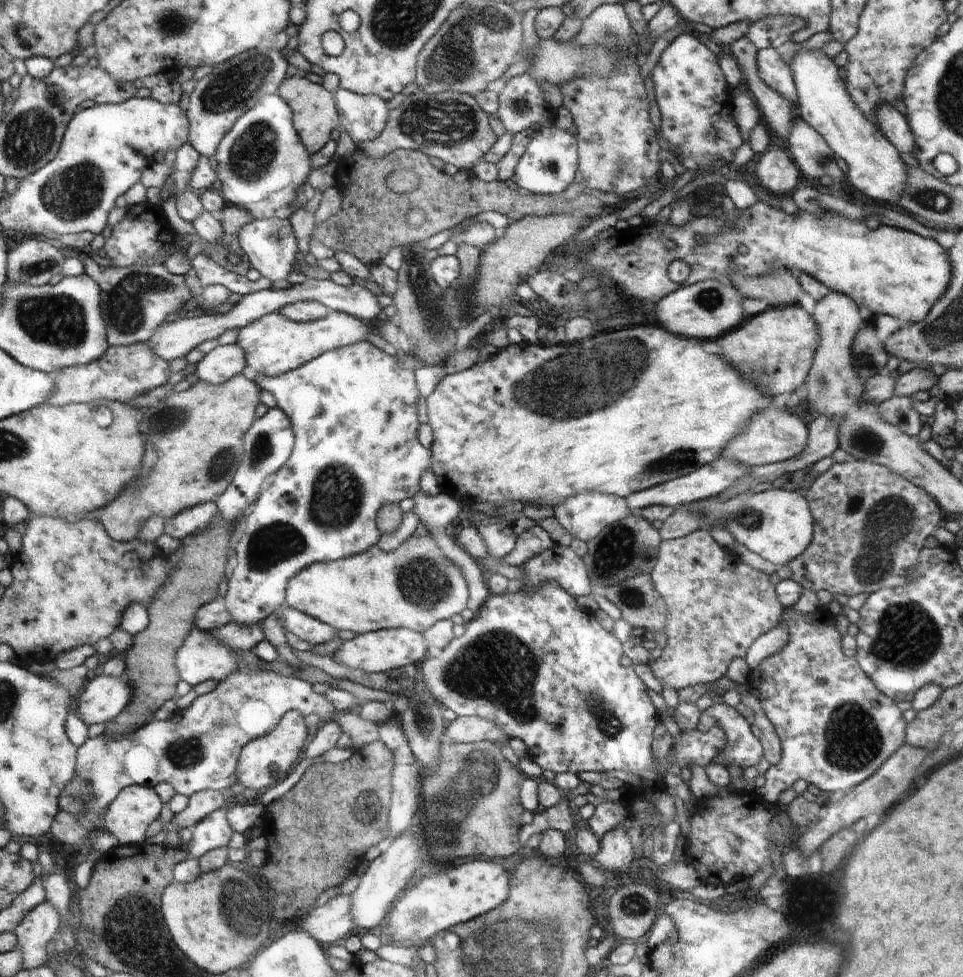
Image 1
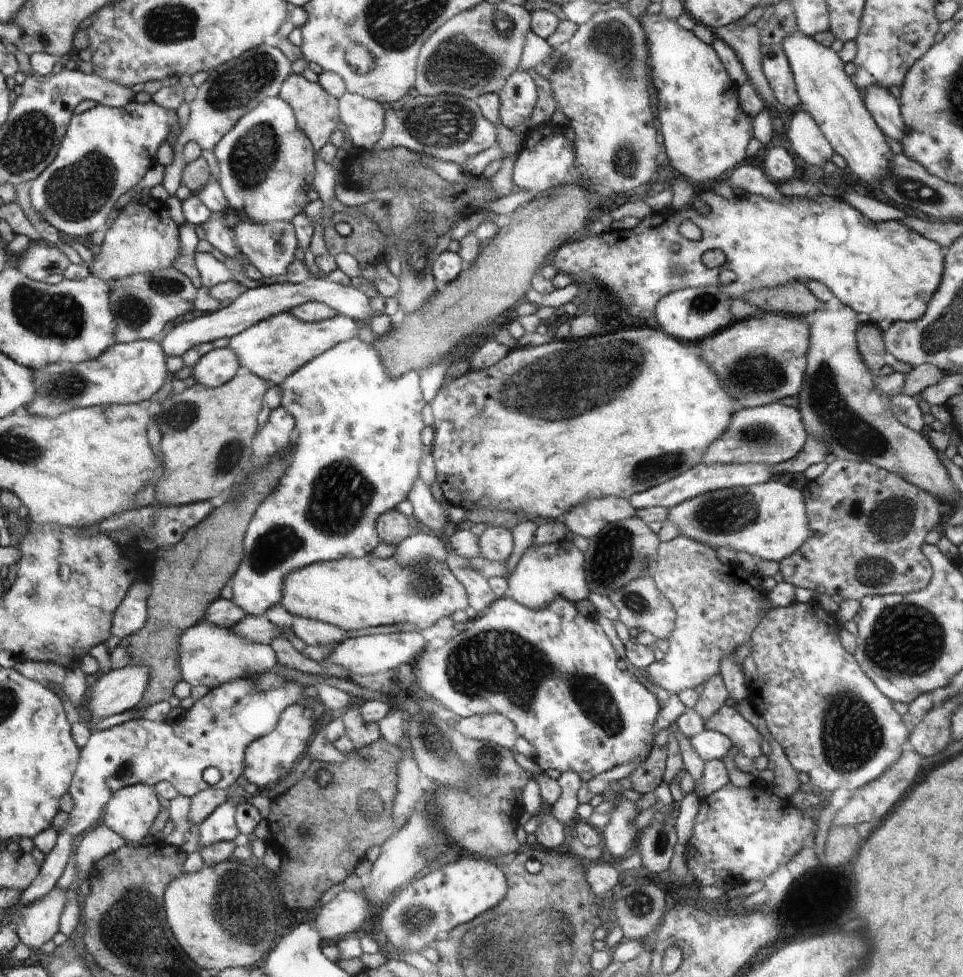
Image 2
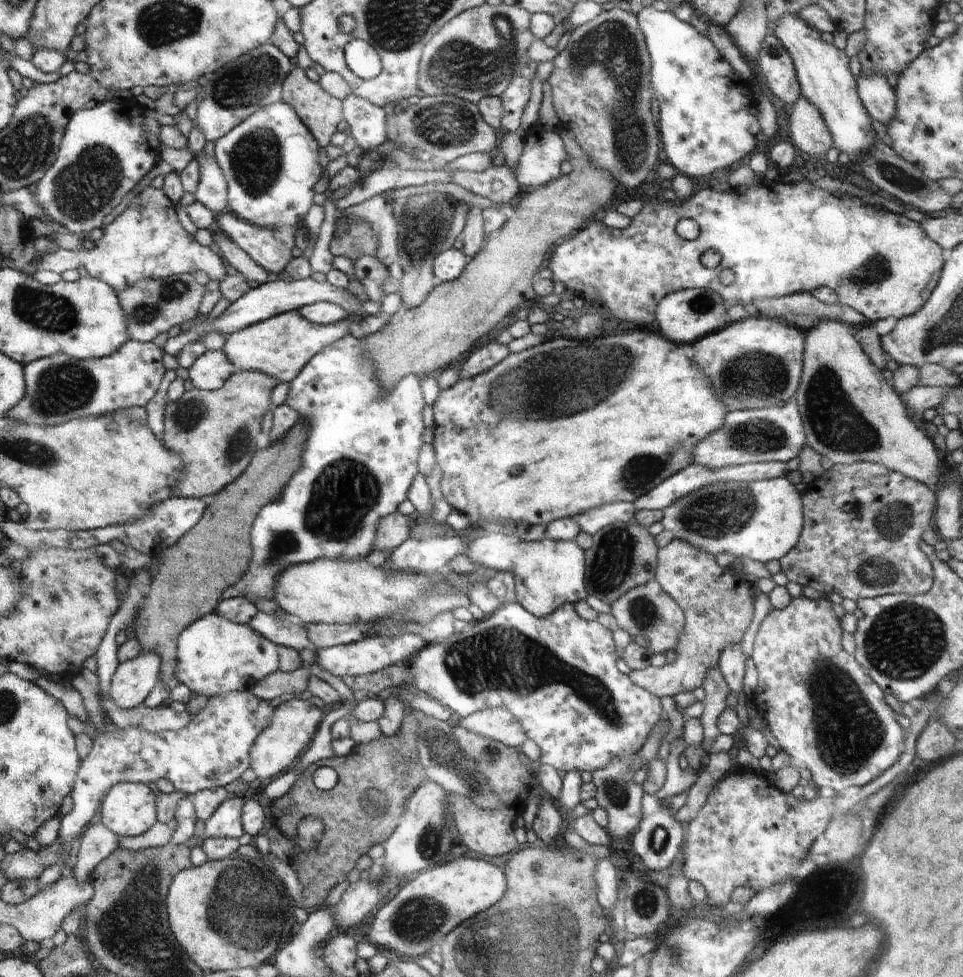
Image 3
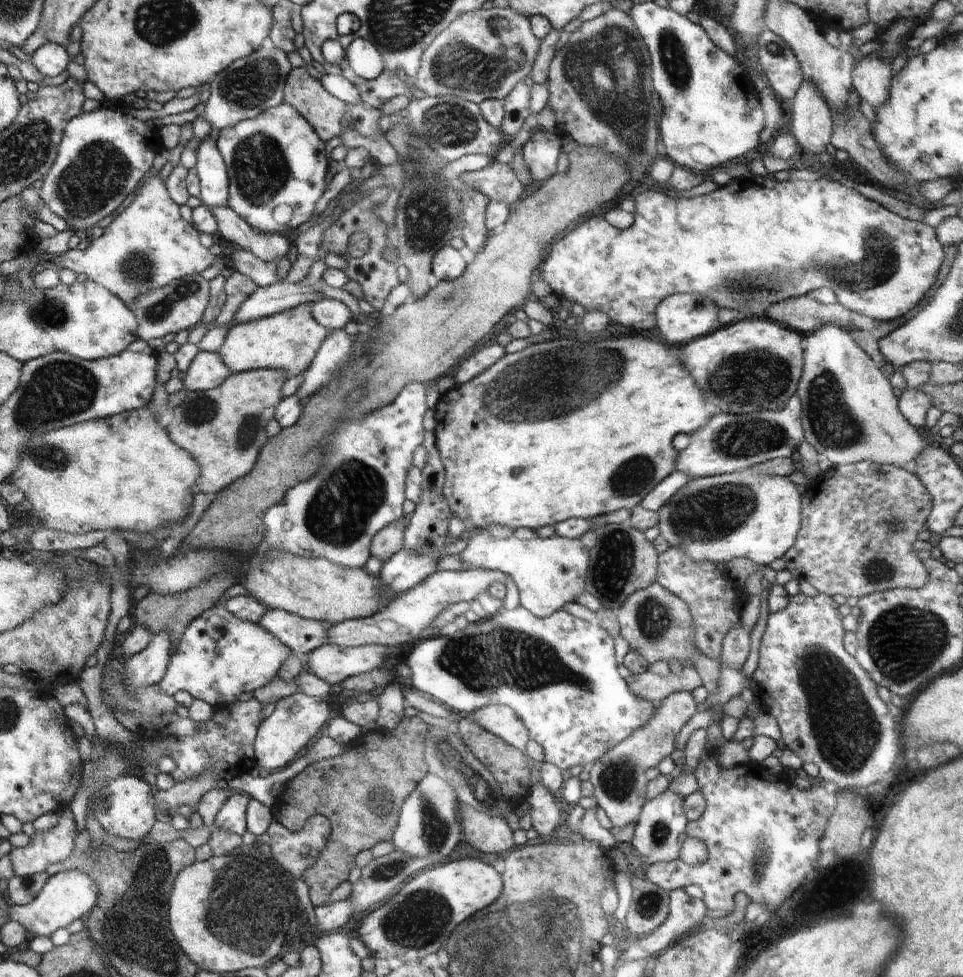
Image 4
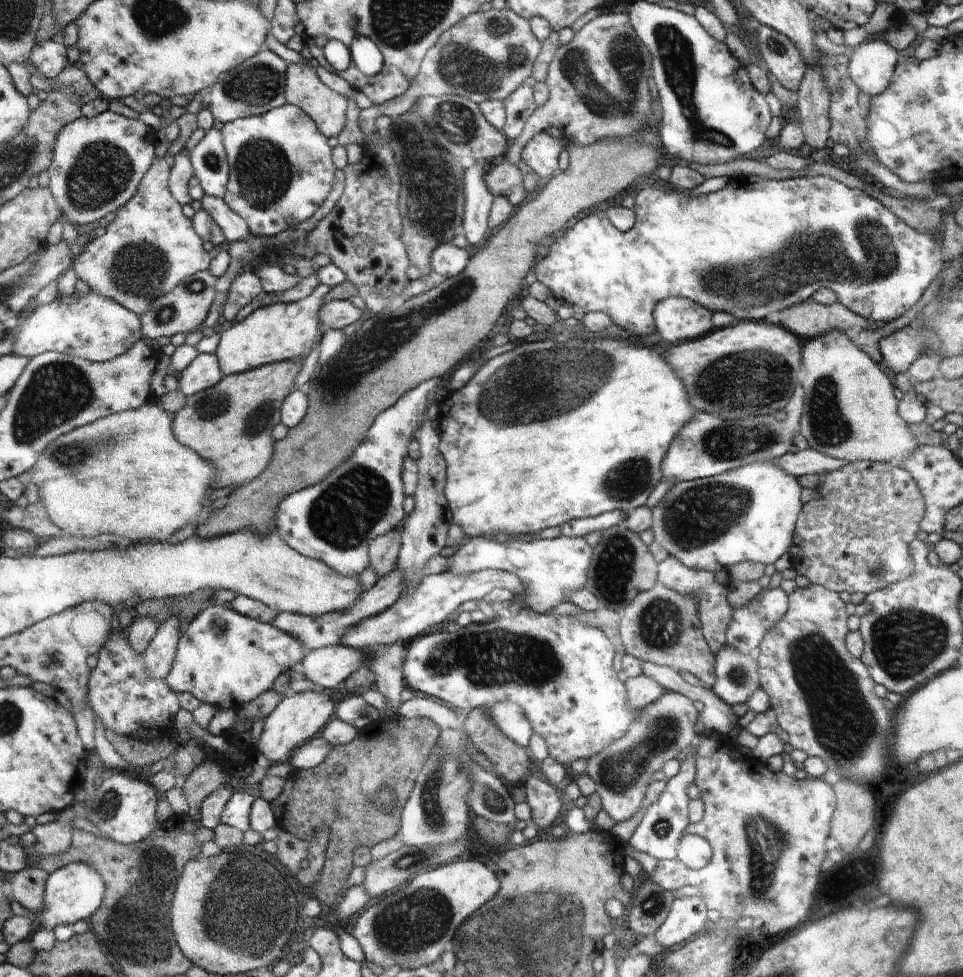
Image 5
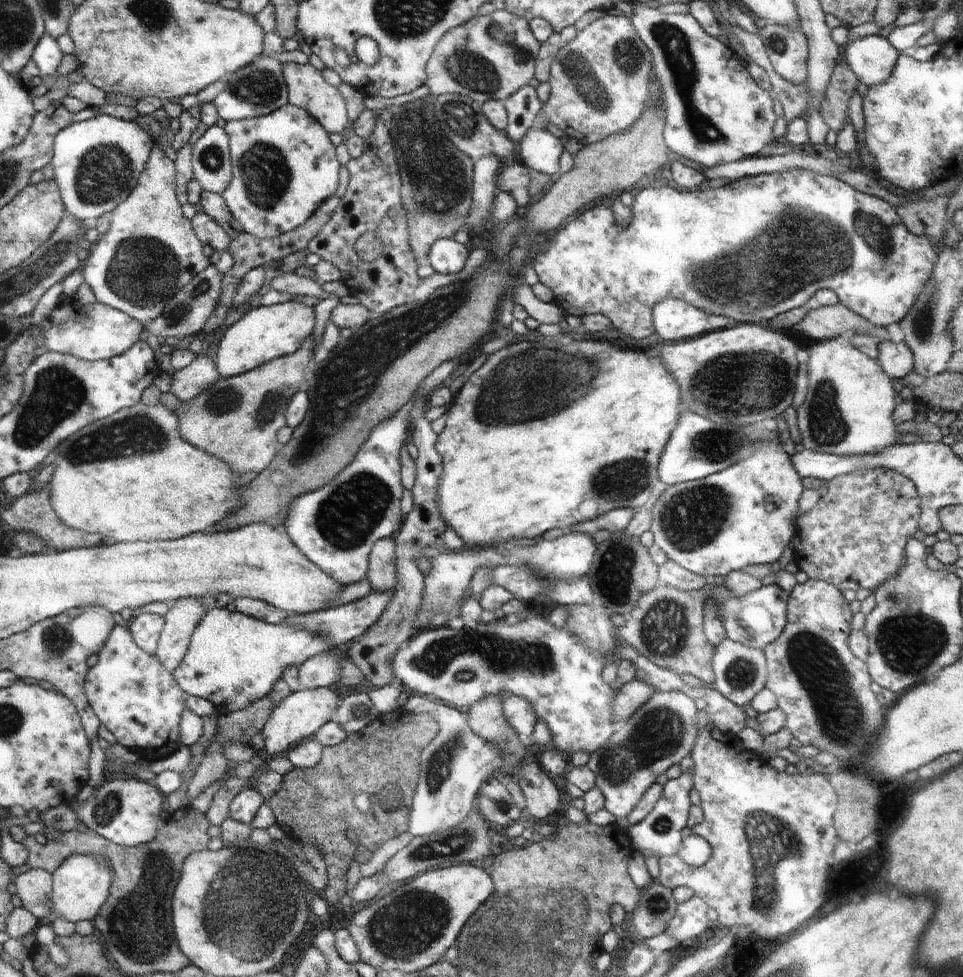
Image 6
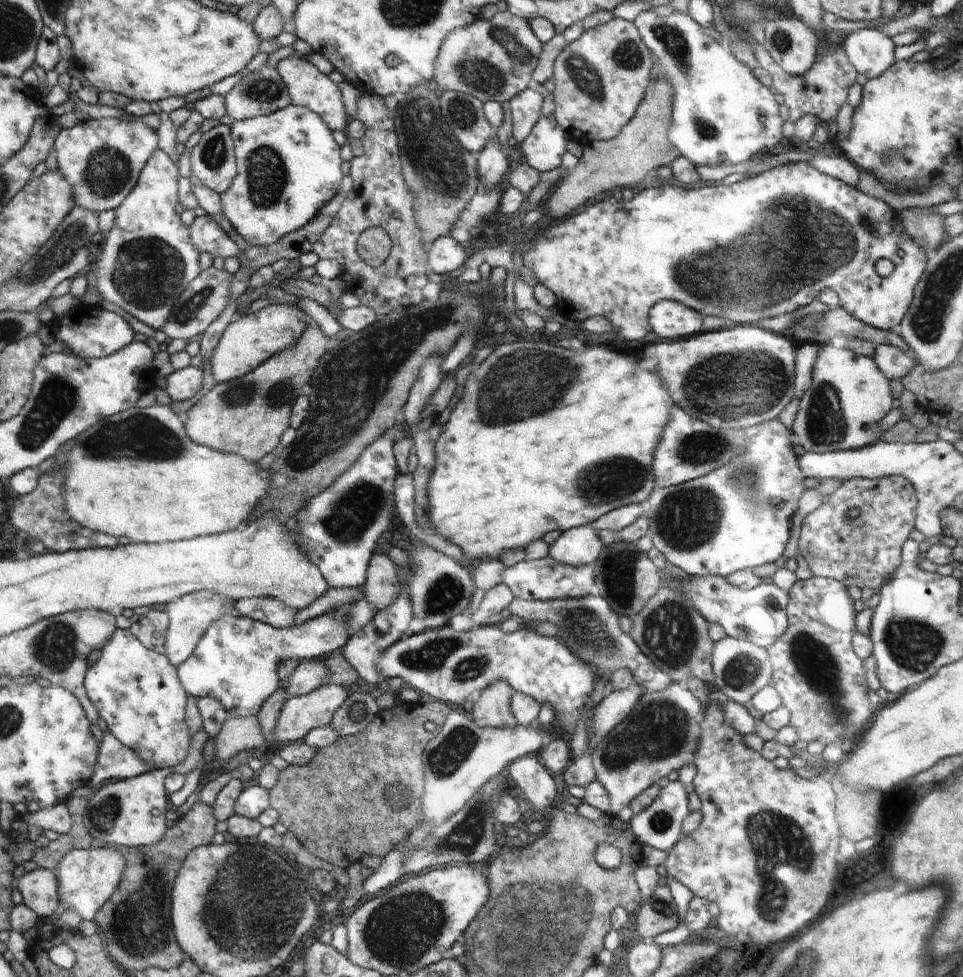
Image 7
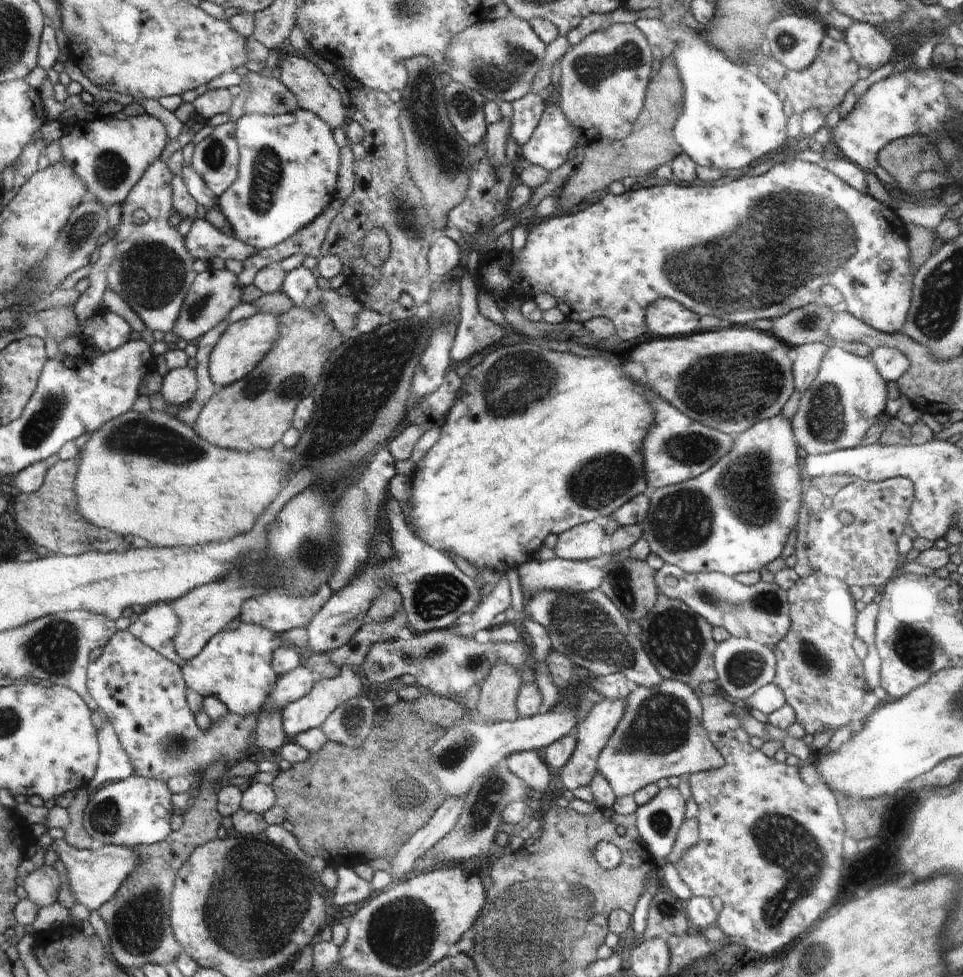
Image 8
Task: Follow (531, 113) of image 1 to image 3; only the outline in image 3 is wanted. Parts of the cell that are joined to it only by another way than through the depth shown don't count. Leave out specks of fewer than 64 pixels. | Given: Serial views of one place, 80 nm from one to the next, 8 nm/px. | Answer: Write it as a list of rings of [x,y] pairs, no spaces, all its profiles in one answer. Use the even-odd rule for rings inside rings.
[[[516,76],[511,81],[510,87],[499,97],[503,104],[502,129],[506,132],[514,132],[520,126],[522,112],[526,108],[526,102],[530,98],[530,77]]]

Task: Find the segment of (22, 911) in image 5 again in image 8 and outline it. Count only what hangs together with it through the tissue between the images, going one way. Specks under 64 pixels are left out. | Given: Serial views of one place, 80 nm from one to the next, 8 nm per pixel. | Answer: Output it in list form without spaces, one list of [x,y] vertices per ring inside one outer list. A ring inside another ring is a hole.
[[[57,839],[53,840],[50,848],[59,854],[59,863],[66,867],[76,904],[80,903],[90,911],[98,910],[114,898],[127,876],[139,866],[139,856],[134,848],[127,846],[102,844],[95,850],[80,850],[71,847],[64,839]]]

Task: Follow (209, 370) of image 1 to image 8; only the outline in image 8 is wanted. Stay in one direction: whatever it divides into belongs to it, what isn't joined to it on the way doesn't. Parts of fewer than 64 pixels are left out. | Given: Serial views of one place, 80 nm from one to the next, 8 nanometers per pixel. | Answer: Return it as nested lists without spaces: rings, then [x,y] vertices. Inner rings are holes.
[[[189,367],[169,370],[164,377],[160,394],[168,406],[190,403],[199,390],[197,372]]]

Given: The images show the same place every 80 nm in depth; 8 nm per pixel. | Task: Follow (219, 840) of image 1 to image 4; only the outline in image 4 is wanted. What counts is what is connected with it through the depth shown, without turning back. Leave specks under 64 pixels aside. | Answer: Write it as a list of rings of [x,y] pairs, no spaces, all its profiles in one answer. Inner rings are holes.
[[[229,792],[229,797],[215,816],[216,830],[226,829],[242,835],[247,830],[247,804],[250,797],[242,792]]]

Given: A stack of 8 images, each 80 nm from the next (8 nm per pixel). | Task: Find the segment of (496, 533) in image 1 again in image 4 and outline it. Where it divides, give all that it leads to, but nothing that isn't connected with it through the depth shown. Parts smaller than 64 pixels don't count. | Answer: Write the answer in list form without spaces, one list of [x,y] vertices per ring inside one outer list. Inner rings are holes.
[[[482,529],[469,539],[469,542],[458,555],[467,565],[468,569],[494,569],[510,576],[519,588],[520,604],[537,617],[547,617],[553,612],[561,610],[568,602],[577,602],[576,597],[584,591],[585,574],[589,563],[589,548],[580,539],[567,539],[558,535],[548,538],[519,539],[514,535],[499,539],[493,537],[488,529]]]

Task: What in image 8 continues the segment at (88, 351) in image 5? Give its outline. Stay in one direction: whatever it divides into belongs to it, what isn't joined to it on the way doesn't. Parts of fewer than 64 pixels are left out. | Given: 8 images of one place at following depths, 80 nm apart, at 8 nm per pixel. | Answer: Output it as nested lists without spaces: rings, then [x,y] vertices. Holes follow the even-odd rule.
[[[105,309],[94,313],[83,325],[79,322],[79,333],[82,326],[84,334],[94,338],[94,348],[98,348],[101,354],[126,343],[131,331],[124,317]]]

